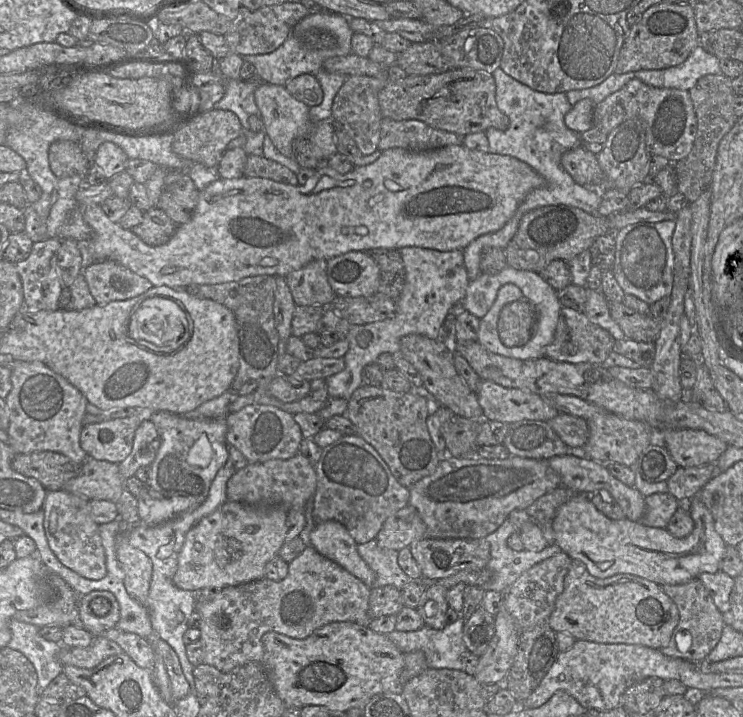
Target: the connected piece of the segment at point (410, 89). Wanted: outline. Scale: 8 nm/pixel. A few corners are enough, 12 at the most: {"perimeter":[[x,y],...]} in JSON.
{"perimeter":[[491,73],[395,74],[382,116],[505,131]]}

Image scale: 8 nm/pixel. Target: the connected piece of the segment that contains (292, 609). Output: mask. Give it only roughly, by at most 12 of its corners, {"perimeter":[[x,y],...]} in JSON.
{"perimeter":[[313,546],[281,581],[197,602],[204,661],[262,662],[270,631],[368,626],[371,588]]}

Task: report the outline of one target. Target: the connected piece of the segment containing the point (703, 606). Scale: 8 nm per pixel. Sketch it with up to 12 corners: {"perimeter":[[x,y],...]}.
{"perimeter":[[698,578],[661,588],[679,622],[668,657],[706,661],[724,627]]}

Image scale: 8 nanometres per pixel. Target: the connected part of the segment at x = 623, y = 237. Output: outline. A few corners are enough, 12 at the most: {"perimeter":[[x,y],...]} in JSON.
{"perimeter":[[676,219],[614,232],[613,275],[649,305],[670,296]]}

